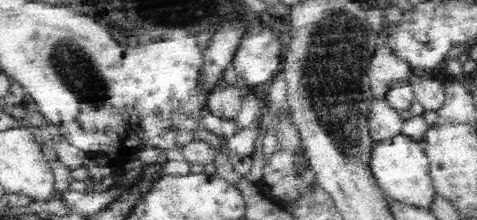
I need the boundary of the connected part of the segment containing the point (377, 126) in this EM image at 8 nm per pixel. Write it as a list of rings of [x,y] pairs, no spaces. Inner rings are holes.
[[[373,98],[368,115],[368,126],[371,137],[375,142],[393,139],[402,133],[404,120],[399,118],[397,111],[386,100]]]

